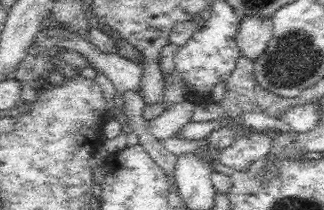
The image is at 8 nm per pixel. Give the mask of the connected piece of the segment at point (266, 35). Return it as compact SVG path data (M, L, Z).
M242 17L235 40L239 50L249 60L258 59L273 37L270 17Z

